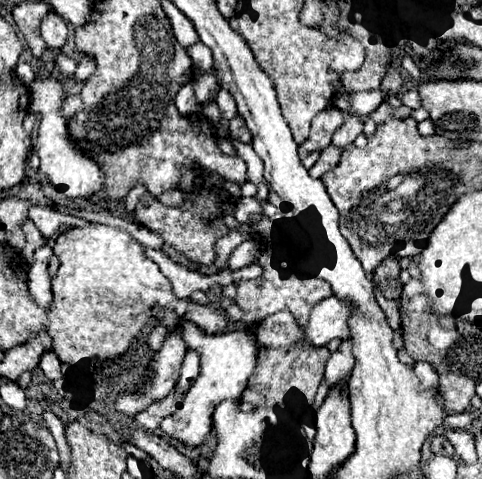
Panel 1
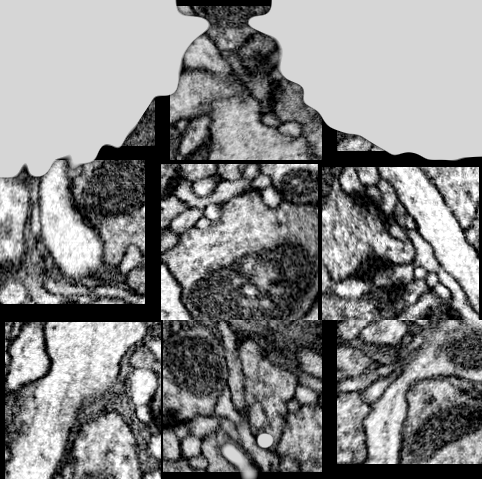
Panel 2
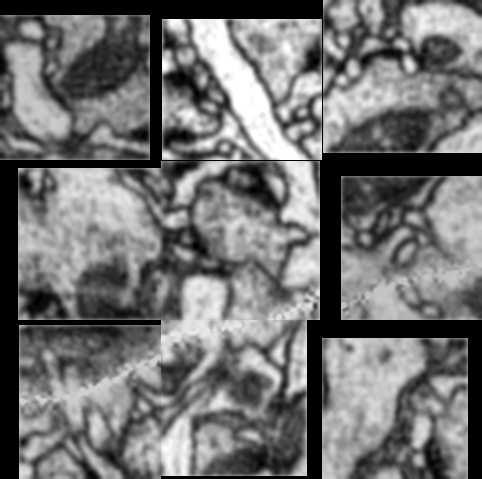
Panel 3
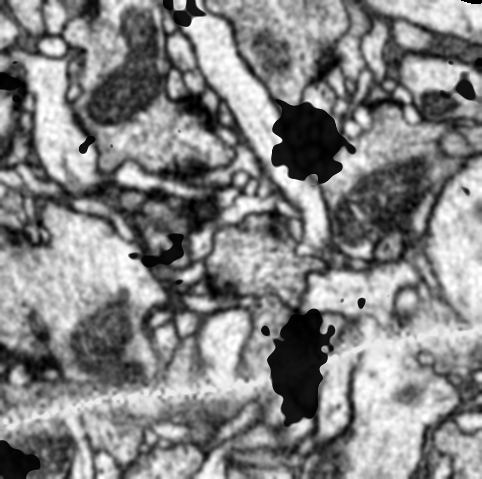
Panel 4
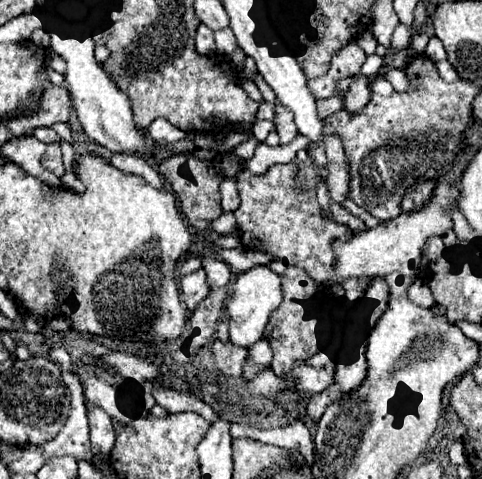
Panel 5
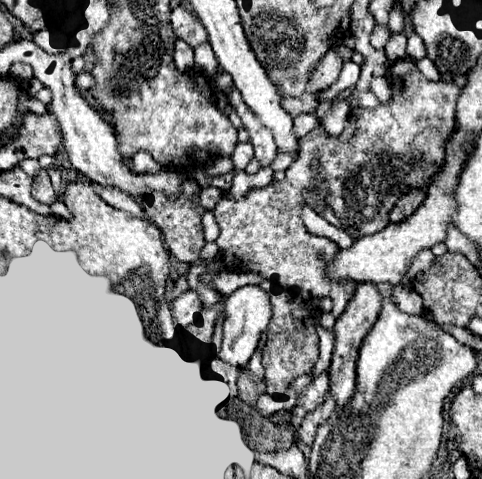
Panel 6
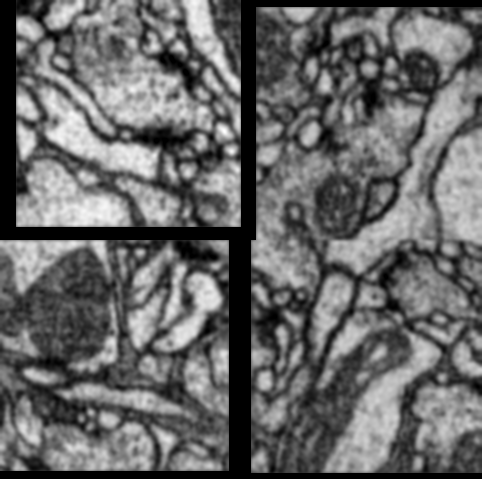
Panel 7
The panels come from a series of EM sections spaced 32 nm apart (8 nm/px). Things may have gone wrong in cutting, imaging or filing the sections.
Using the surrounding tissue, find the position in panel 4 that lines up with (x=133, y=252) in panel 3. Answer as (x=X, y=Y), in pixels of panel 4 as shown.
(x=130, y=305)

